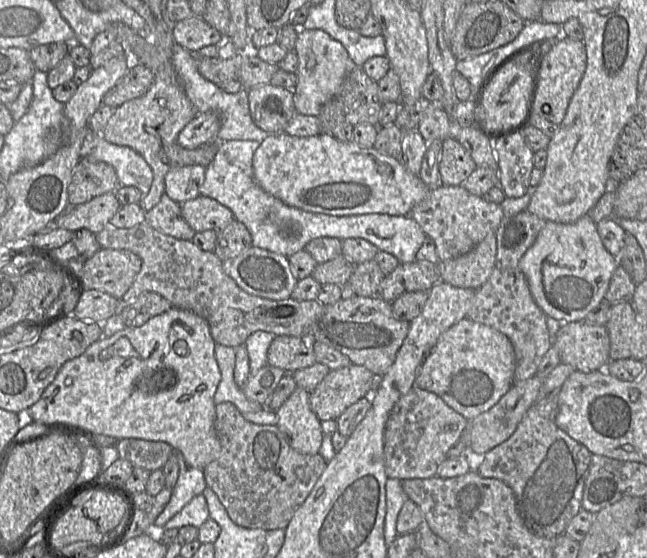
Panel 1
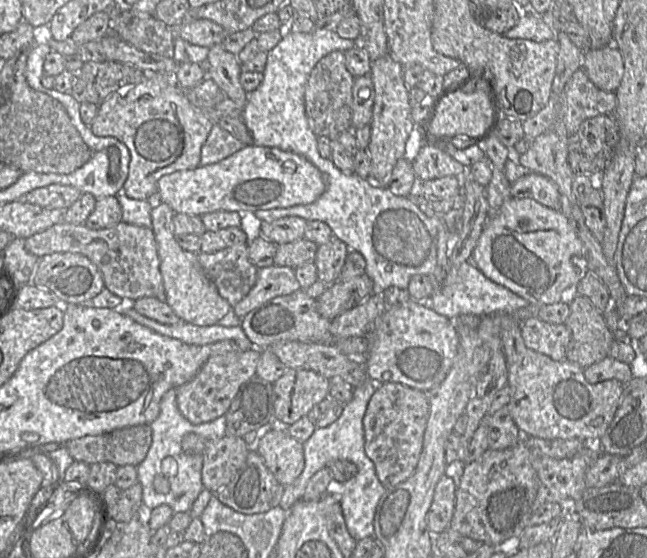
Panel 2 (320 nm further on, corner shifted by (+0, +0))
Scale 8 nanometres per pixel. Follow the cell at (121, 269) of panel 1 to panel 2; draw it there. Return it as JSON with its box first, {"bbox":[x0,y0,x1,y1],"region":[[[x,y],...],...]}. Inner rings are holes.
{"bbox":[31,253,105,304],"region":[[[52,253],[39,257],[31,283],[52,292],[59,304],[82,304],[91,301],[105,287],[103,277],[86,256],[79,253]]]}

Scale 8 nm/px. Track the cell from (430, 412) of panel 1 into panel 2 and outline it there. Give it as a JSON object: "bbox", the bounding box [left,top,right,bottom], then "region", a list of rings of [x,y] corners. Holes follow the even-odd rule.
{"bbox":[363,382,430,489],"region":[[[387,382],[378,384],[371,396],[363,418],[364,451],[367,457],[374,463],[377,477],[386,489],[405,481],[414,472],[422,451],[429,412],[430,406],[426,393],[401,383]]]}

